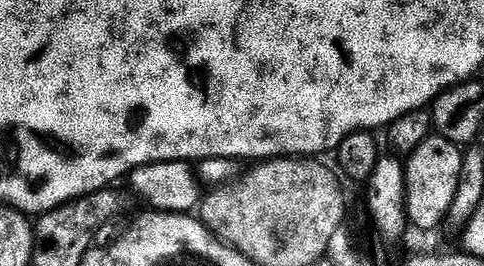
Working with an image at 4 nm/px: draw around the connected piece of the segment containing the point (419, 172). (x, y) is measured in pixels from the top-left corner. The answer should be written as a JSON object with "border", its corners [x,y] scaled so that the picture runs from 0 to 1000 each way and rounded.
{"border":[[[893,504],[853,564],[853,579],[837,602],[837,744],[841,748],[841,823],[847,853],[868,857],[874,872],[890,872],[905,842],[913,846],[928,805],[928,774],[944,733],[944,699],[952,684],[952,624],[959,560],[950,545],[928,534],[919,515]]]}

